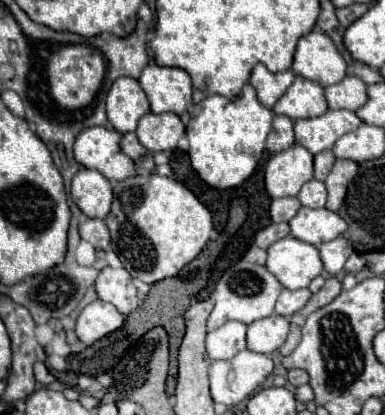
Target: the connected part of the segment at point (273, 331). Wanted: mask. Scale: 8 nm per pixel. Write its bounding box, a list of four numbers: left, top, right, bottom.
[247,309,289,353]

